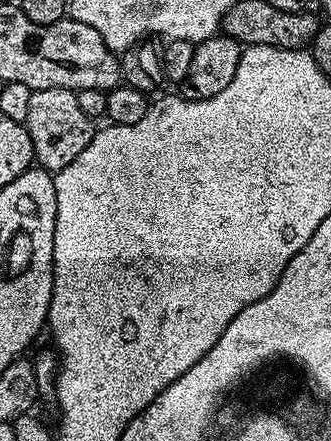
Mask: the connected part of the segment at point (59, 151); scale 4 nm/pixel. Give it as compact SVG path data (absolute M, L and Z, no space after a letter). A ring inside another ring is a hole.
M64 88L35 90L24 125L32 140L37 165L51 172L68 168L68 164L88 148L96 133L95 123L80 108L77 93Z

